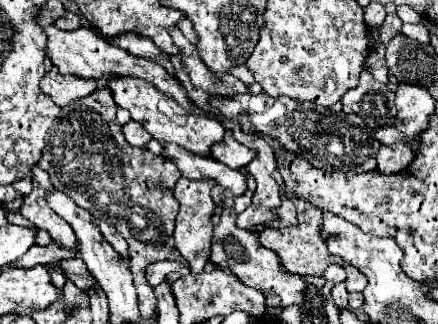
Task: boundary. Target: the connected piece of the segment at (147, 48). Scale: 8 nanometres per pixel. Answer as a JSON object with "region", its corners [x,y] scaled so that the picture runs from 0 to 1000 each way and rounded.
{"region":[[[269,108],[265,120],[247,120],[247,133],[274,145],[274,151],[288,151],[297,170],[311,170],[311,176],[333,176],[333,182],[347,182],[356,188],[361,201],[370,201],[393,238],[397,238],[397,207],[388,194],[388,176],[365,157],[342,120],[329,120],[329,114],[315,114],[315,108]]]}

